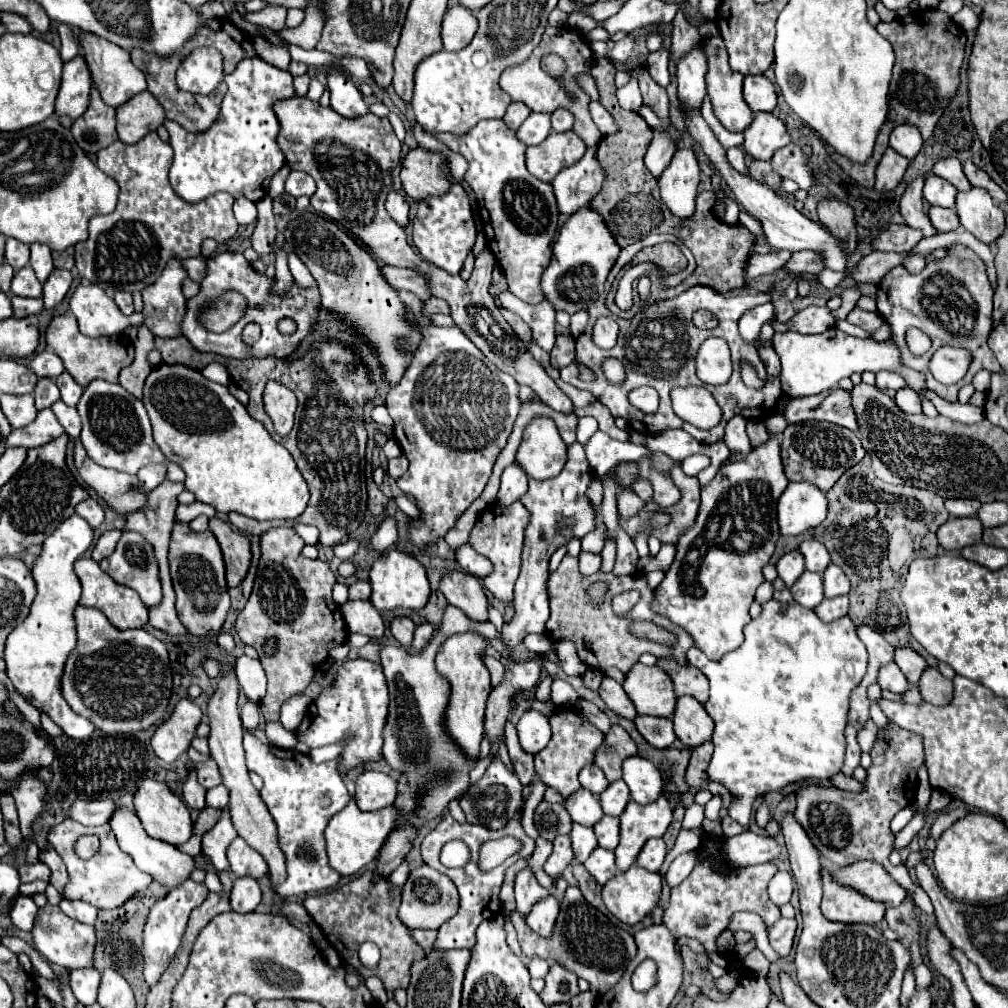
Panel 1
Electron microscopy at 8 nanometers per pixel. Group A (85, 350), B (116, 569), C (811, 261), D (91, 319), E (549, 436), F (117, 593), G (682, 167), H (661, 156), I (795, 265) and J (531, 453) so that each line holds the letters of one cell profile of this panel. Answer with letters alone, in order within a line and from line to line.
A
B
C I
D
E J
F
G
H

